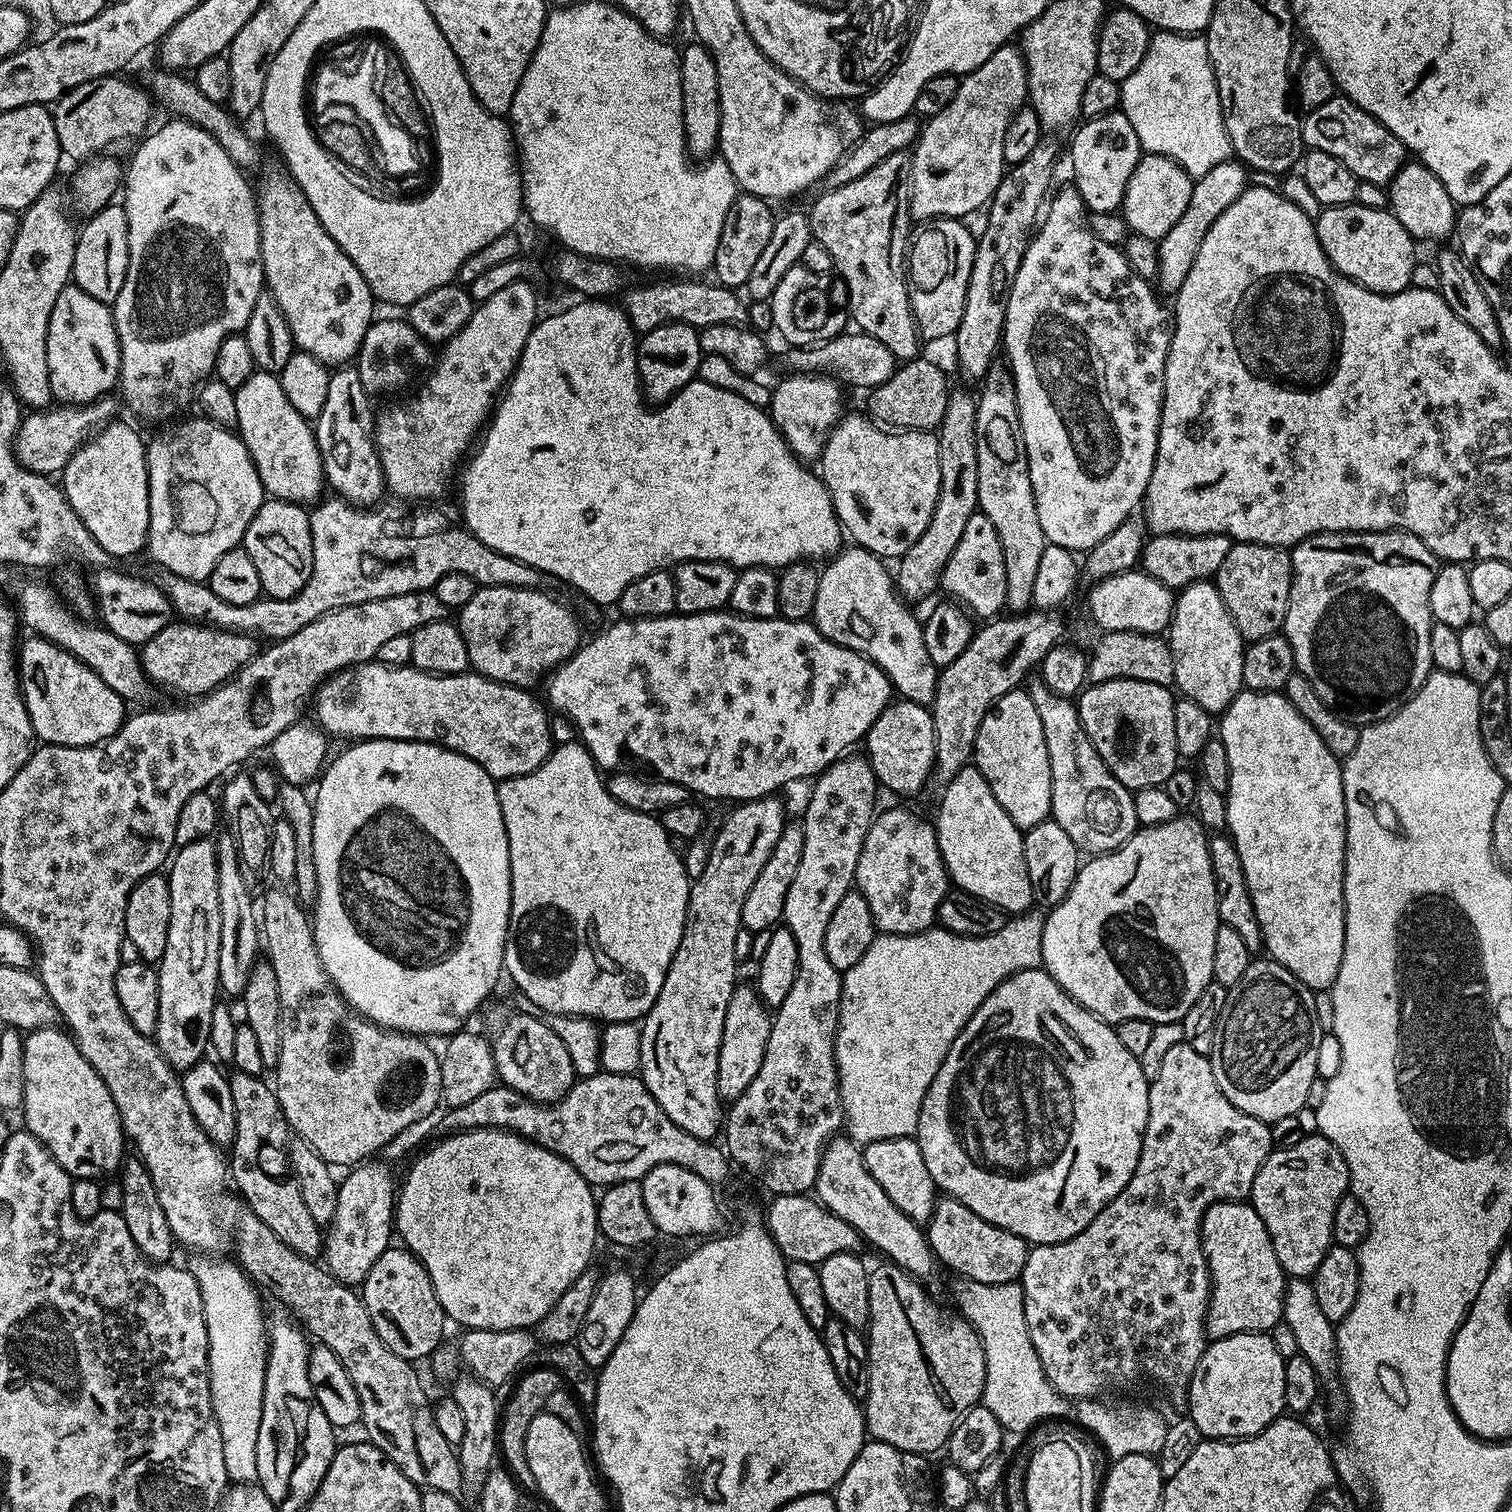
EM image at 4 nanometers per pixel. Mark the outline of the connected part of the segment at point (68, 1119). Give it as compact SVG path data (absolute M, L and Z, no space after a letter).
M59 1027L39 1028L24 1036L24 1112L23 1127L33 1132L46 1150L73 1178L96 1180L107 1172L115 1173L125 1159L126 1137L120 1125L120 1115L114 1106L110 1090L102 1078L92 1069L90 1062L82 1058L76 1041Z

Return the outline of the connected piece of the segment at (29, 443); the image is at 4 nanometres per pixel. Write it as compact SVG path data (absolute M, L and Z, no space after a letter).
M105 394L91 404L69 404L52 406L47 410L36 410L21 419L16 430L14 451L16 460L26 470L51 477L63 473L68 459L100 429L117 419L116 404L111 395Z

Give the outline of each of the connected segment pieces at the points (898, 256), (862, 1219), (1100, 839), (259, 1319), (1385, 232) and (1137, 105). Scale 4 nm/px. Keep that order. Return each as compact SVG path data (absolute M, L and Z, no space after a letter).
M907 151L896 152L890 154L889 157L882 159L872 169L868 169L866 174L861 177L854 178L852 182L837 188L829 188L822 191L820 197L812 204L812 212L807 213L808 221L812 227L812 239L822 242L822 246L826 246L826 250L830 250L830 258L834 258L834 272L838 277L848 283L848 300L846 299L846 307L850 313L851 323L855 325L861 332L865 332L868 336L878 338L878 342L882 342L882 346L886 346L886 350L890 350L890 354L896 356L897 361L915 360L921 355L920 344L922 345L922 337L920 331L916 328L916 319L912 313L912 298L910 295L910 281L906 275L906 249L910 244L910 228L908 232L908 224L910 225L910 213L908 211L908 201L910 199L910 185L912 182L912 157Z
M837 1134L824 1147L818 1166L818 1178L814 1189L815 1199L829 1208L842 1222L850 1222L856 1233L868 1240L881 1252L881 1257L904 1269L914 1278L925 1278L938 1268L936 1255L926 1239L926 1232L915 1224L890 1198L886 1198L882 1186L870 1178L870 1170L864 1165L864 1153L855 1140L844 1134Z
M1036 678L1027 685L1028 697L1034 702L1034 706L1038 710L1038 718L1042 718L1042 734L1046 734L1046 750L1050 754L1050 770L1052 771L1052 815L1051 819L1058 822L1058 826L1062 826L1062 830L1066 830L1066 834L1070 834L1070 842L1074 842L1074 846L1080 849L1084 854L1103 854L1105 852L1113 852L1116 848L1120 848L1127 840L1136 833L1137 823L1134 814L1134 802L1132 801L1132 792L1122 786L1122 782L1118 782L1118 778L1114 778L1114 774L1110 774L1110 770L1106 766L1106 762L1102 762L1102 758L1098 754L1098 750L1094 750L1094 742L1090 742L1090 738L1086 734L1086 730L1080 721L1080 709L1067 696L1059 696L1054 694L1045 686L1044 681Z
M200 1254L195 1258L190 1270L200 1287L202 1310L206 1314L210 1398L218 1431L222 1434L226 1474L235 1485L256 1484L258 1426L262 1426L268 1361L268 1329L264 1308L260 1305L261 1293L239 1263L220 1260L224 1258L212 1254Z
M1358 203L1343 204L1333 208L1324 208L1321 216L1315 217L1316 237L1326 254L1326 258L1337 272L1343 276L1349 276L1363 288L1369 288L1372 292L1380 292L1383 296L1389 296L1395 292L1402 292L1413 283L1412 271L1416 268L1417 241L1398 222L1398 218L1392 216L1391 211L1379 208L1370 210Z
M1153 31L1146 58L1142 58L1138 70L1134 70L1130 78L1120 81L1119 111L1130 118L1130 126L1134 126L1134 134L1138 134L1138 142L1145 153L1165 156L1178 162L1193 178L1206 174L1206 170L1214 170L1214 166L1226 162L1233 155L1232 143L1226 134L1222 118L1222 106L1208 53L1208 42L1203 35Z

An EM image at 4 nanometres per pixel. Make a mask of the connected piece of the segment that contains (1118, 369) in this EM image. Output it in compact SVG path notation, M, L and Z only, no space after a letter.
M1068 182L1058 188L1055 189L1056 197L1054 192L1034 235L1029 239L1028 249L1025 250L1022 262L1018 266L1018 274L1014 277L1014 286L1010 290L1006 306L1002 352L1003 355L1008 355L1006 364L1016 387L1018 414L1022 418L1022 438L1026 442L1026 458L1032 479L1034 502L1038 506L1038 522L1042 522L1045 541L1069 548L1073 554L1084 554L1098 542L1102 542L1102 538L1106 538L1110 530L1114 530L1127 516L1133 515L1141 507L1146 486L1150 482L1150 474L1154 470L1164 397L1164 367L1168 347L1172 341L1172 328L1169 309L1167 312L1160 305L1161 297L1157 289L1149 281L1134 274L1130 262L1117 245L1102 242L1098 234L1088 229L1084 199L1078 194L1075 183Z

